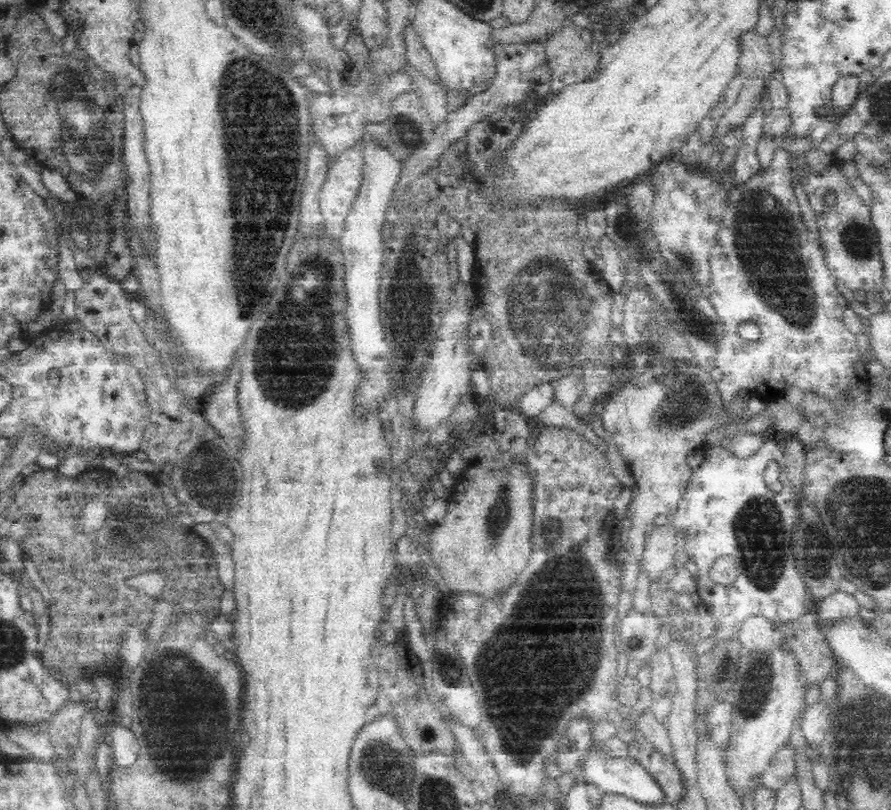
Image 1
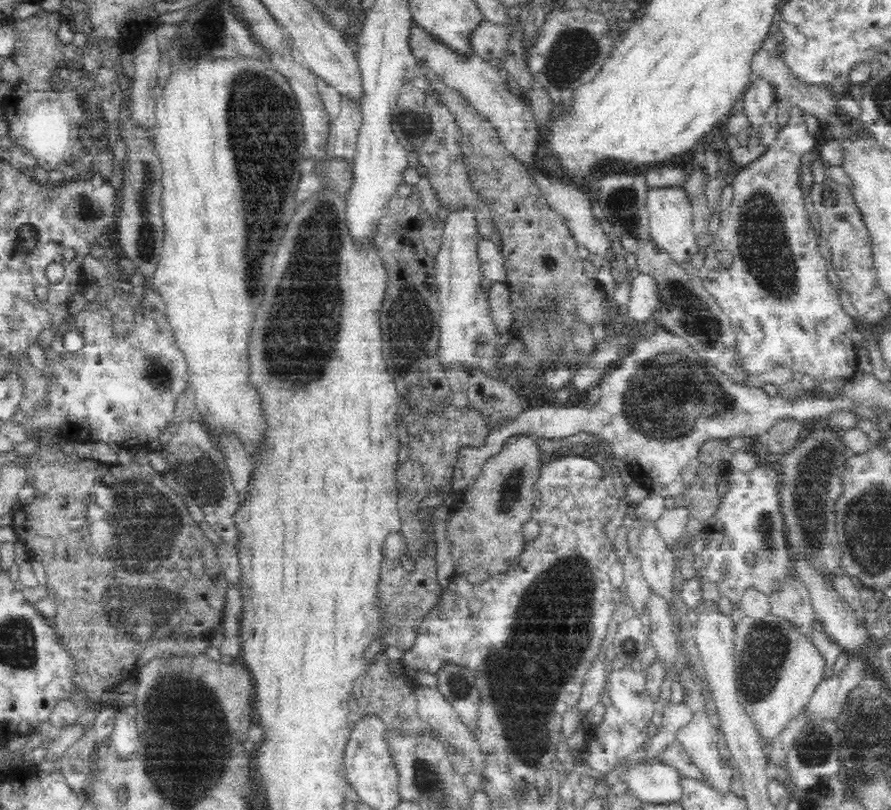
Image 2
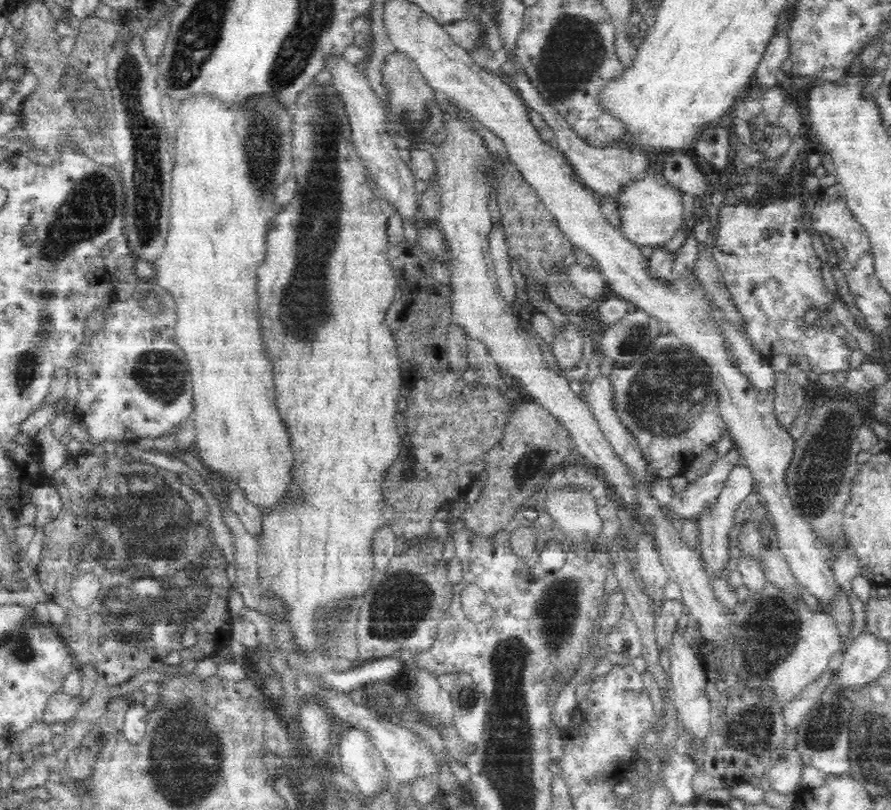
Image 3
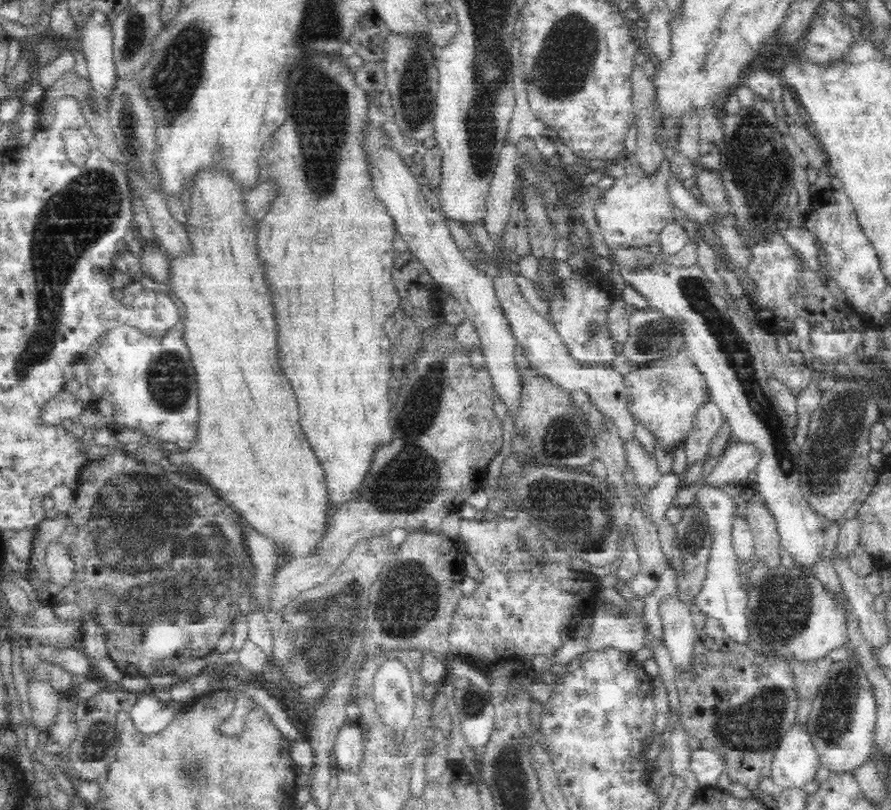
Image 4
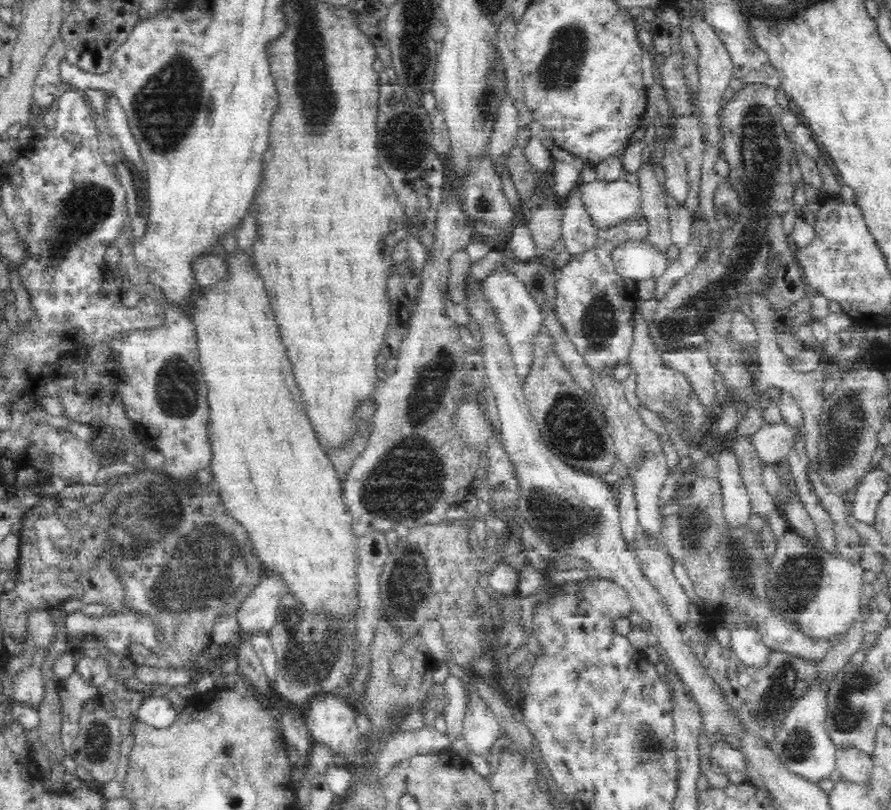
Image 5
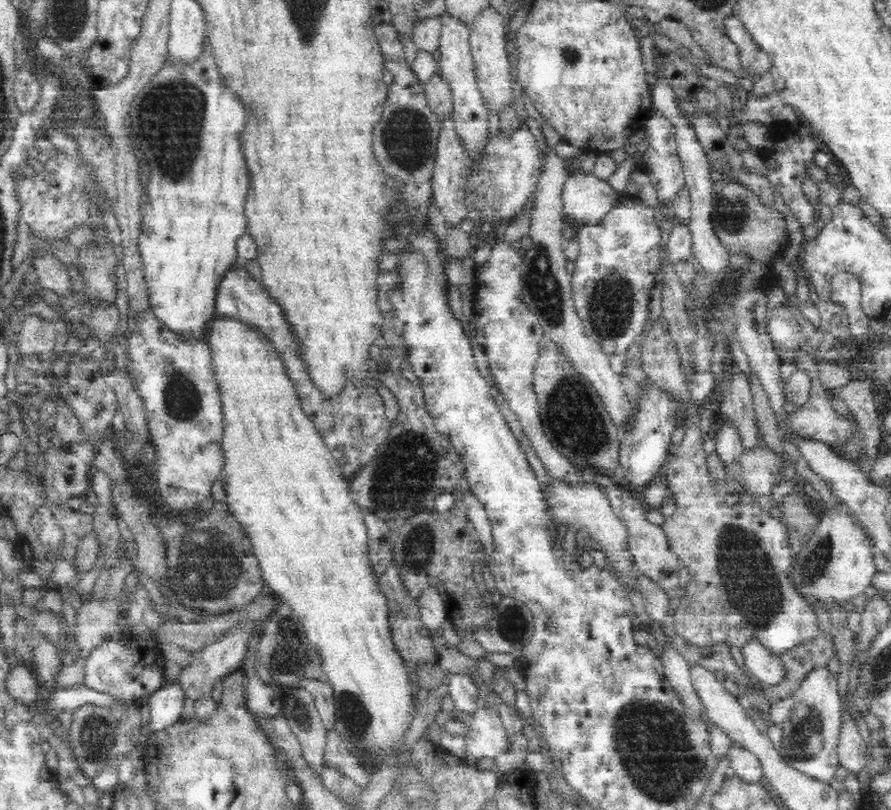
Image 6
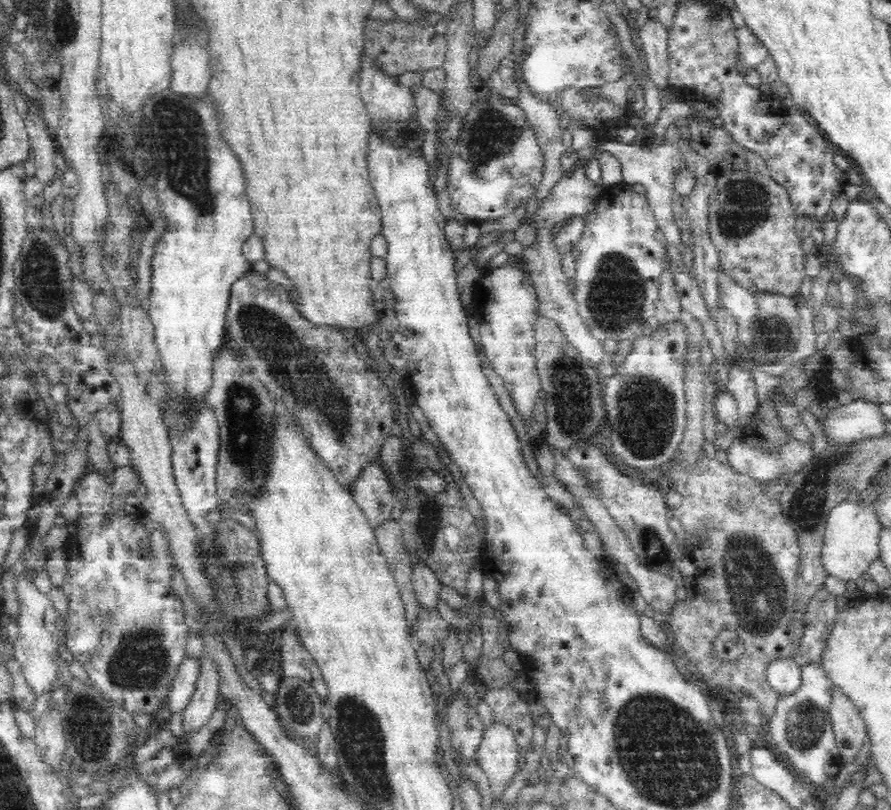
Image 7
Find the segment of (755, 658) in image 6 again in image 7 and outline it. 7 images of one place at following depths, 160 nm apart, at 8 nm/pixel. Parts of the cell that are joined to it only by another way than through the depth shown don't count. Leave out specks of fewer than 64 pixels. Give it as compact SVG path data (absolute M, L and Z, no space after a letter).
M793 656L766 658L763 678L776 692L792 695L800 685L800 670Z

